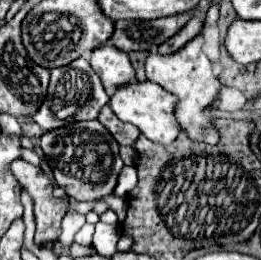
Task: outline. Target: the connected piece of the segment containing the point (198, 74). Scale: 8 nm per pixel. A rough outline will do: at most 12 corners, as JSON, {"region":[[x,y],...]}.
{"region":[[200,32],[182,50],[150,52],[146,78],[178,98],[174,116],[198,142],[218,142],[202,110],[220,82]]}

